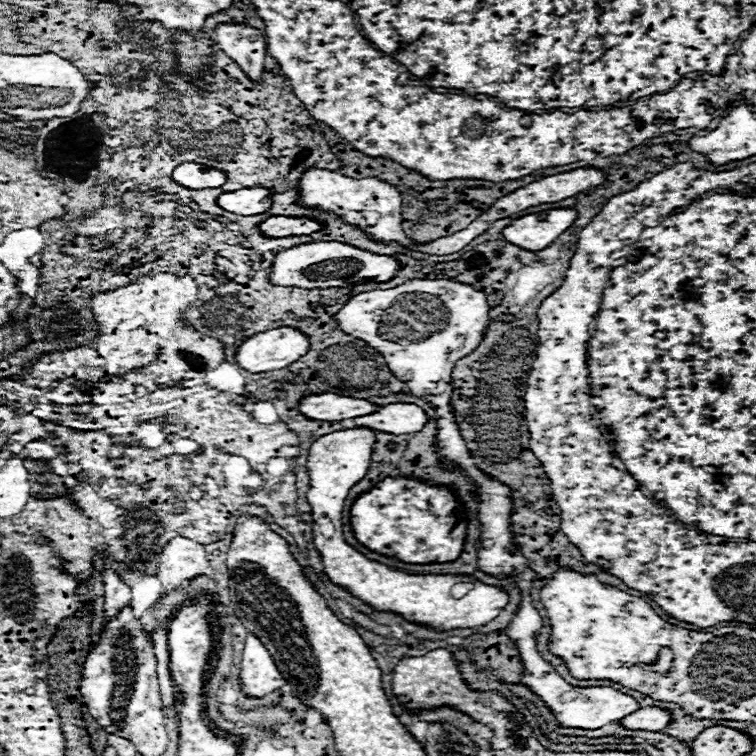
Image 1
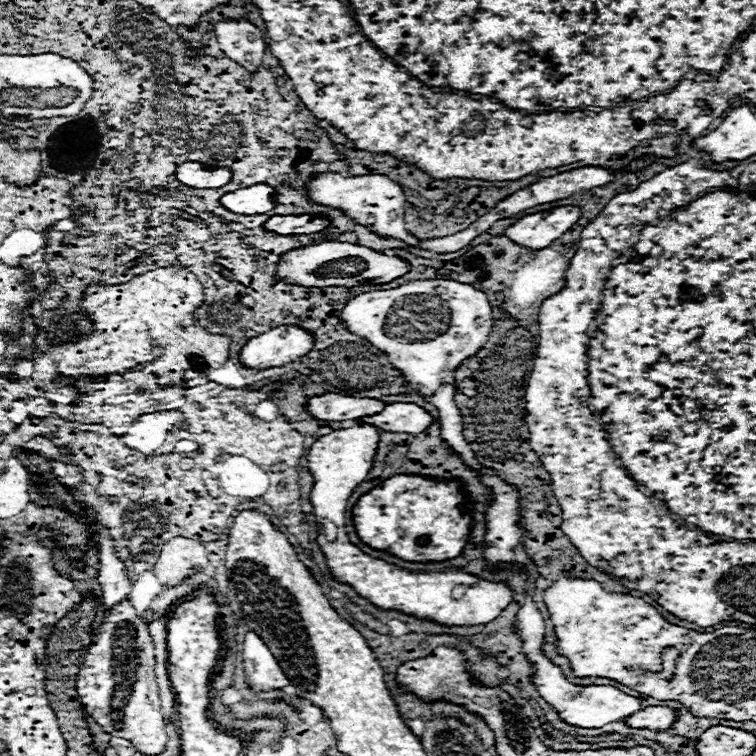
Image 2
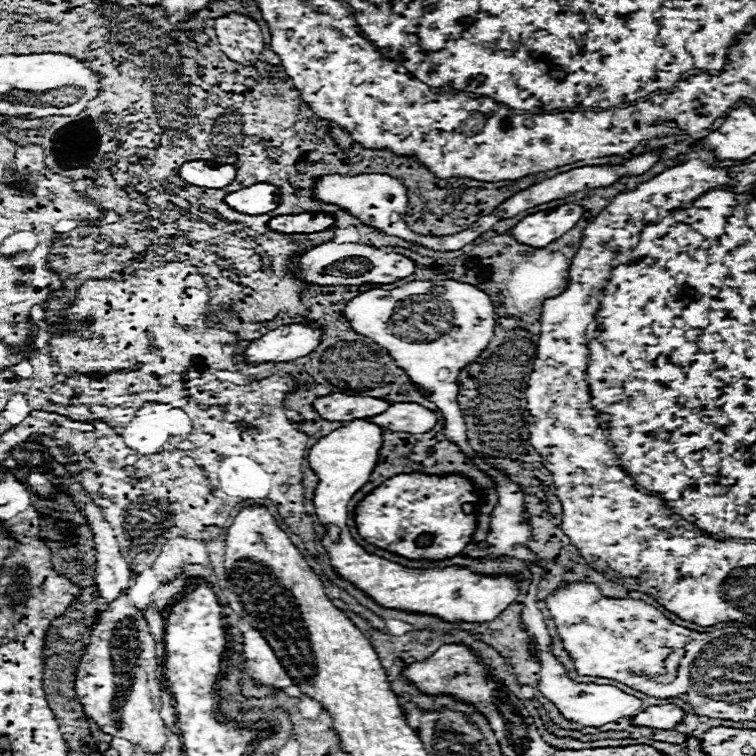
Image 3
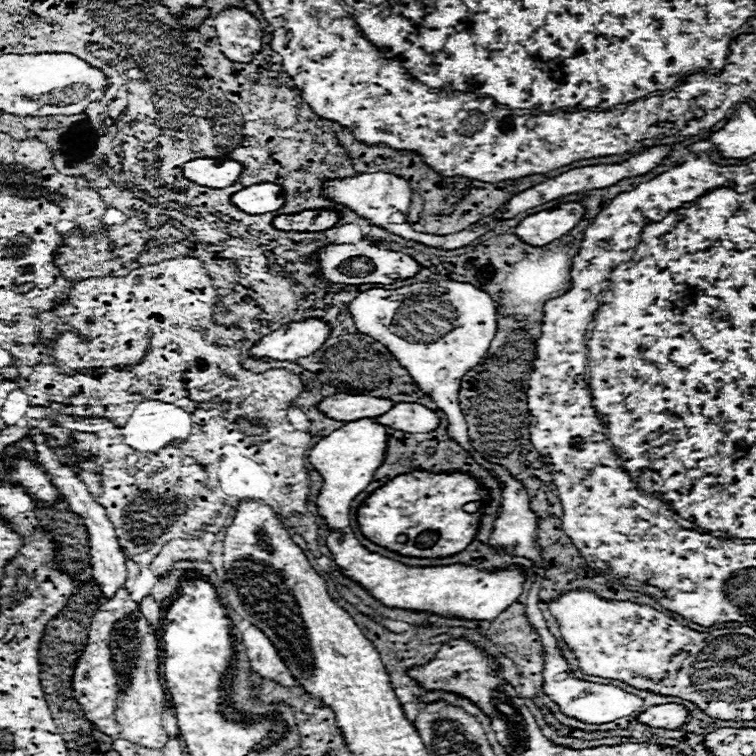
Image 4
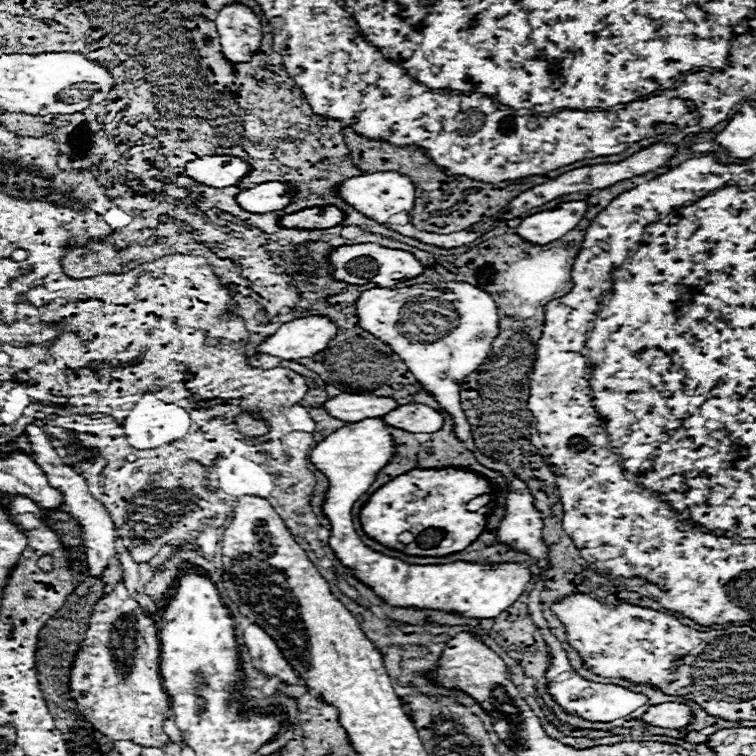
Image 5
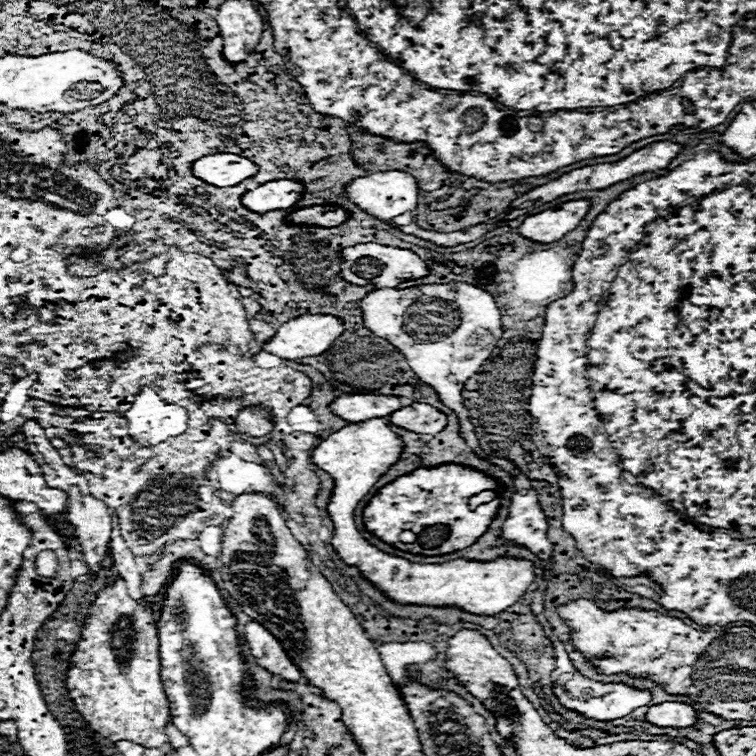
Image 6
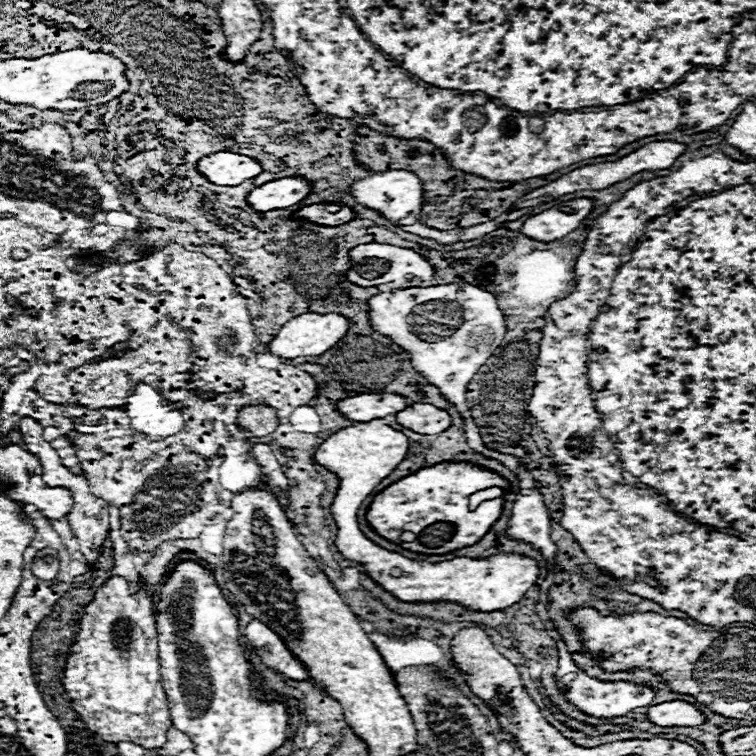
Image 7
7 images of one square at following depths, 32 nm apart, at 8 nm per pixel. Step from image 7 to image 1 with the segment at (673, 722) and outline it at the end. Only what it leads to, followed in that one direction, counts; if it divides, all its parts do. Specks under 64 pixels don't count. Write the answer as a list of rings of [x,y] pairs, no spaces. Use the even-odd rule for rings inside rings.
[[[646,706],[640,708],[636,712],[632,712],[632,716],[626,716],[624,720],[620,720],[618,724],[628,728],[628,730],[650,730],[650,732],[662,732],[670,722],[670,714],[664,708],[656,708],[656,706]]]

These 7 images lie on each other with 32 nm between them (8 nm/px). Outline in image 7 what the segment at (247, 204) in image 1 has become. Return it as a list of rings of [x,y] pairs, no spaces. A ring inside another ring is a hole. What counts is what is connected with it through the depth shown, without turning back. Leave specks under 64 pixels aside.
[[[284,178],[258,186],[246,196],[246,202],[256,212],[282,210],[302,202],[308,196],[308,192],[310,192],[310,184],[304,178]]]

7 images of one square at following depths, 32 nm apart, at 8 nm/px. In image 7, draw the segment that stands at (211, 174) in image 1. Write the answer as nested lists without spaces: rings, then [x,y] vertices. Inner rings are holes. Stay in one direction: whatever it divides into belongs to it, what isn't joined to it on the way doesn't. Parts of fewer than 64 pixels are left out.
[[[216,152],[204,156],[196,164],[198,172],[218,186],[236,186],[262,172],[260,164],[248,156],[234,152]]]

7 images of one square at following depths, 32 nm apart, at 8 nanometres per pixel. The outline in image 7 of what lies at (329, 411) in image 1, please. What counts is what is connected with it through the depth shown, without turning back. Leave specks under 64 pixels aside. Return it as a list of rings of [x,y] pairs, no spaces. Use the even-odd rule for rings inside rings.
[[[356,394],[344,400],[338,400],[336,410],[352,420],[374,420],[376,416],[388,416],[388,414],[396,414],[396,410],[406,408],[406,400],[402,396],[396,394]]]

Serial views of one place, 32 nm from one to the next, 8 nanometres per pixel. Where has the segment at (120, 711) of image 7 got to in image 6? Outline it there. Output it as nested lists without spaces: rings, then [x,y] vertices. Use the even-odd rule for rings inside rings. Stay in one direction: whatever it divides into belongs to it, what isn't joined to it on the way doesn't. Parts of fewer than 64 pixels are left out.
[[[116,580],[112,588],[100,590],[96,602],[90,606],[90,616],[86,618],[82,640],[78,642],[68,668],[66,688],[76,704],[76,710],[84,716],[90,728],[104,738],[132,740],[144,748],[162,748],[168,742],[164,726],[170,720],[168,696],[160,680],[160,656],[158,656],[158,630],[154,612],[150,606],[140,604],[126,592],[124,580]]]

